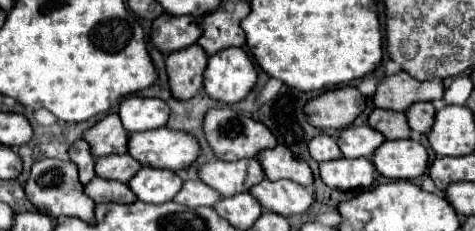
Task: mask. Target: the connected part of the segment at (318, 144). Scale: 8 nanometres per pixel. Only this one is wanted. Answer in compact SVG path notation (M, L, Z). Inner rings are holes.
M318 134L314 140L310 140L308 144L308 152L316 162L324 162L324 160L334 160L340 158L340 148L336 144L336 140L328 134Z

